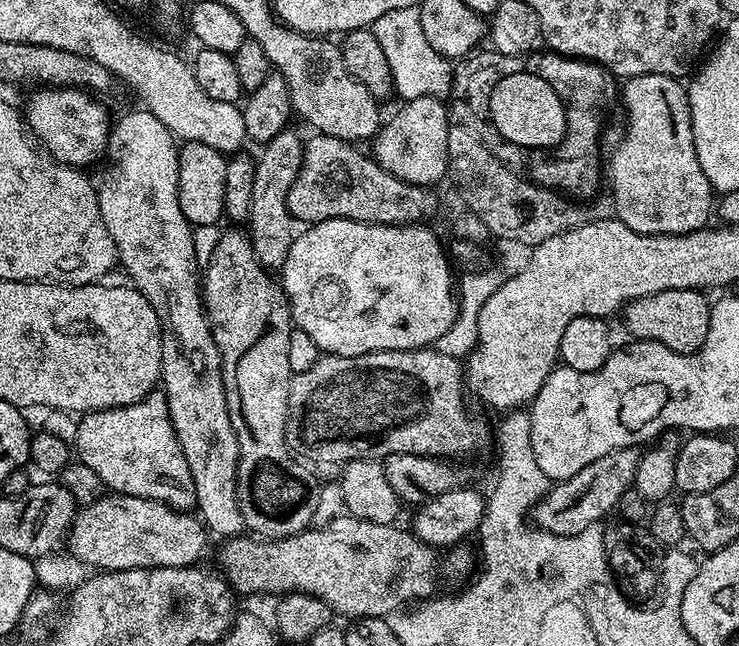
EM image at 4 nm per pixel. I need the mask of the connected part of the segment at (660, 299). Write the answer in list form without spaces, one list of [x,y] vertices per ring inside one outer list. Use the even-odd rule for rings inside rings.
[[[694,288],[662,290],[653,296],[643,296],[641,300],[632,300],[622,309],[624,328],[632,340],[653,340],[675,352],[689,356],[697,352],[706,342],[710,330],[710,300],[703,291]]]

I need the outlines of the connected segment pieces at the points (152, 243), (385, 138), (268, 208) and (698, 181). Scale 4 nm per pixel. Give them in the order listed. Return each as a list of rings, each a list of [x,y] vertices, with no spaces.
[[[139,110],[140,112],[128,112],[120,121],[113,123],[108,136],[107,151],[112,152],[112,165],[108,168],[108,173],[104,176],[104,181],[99,181],[98,195],[100,198],[100,213],[106,222],[106,230],[110,230],[110,238],[114,238],[114,246],[116,247],[116,255],[118,257],[119,267],[125,268],[128,271],[128,276],[136,291],[143,294],[146,302],[150,302],[150,306],[158,314],[160,319],[160,337],[162,338],[162,366],[160,367],[160,375],[162,377],[162,391],[164,397],[168,400],[168,416],[172,419],[172,425],[176,431],[176,437],[180,443],[182,454],[186,458],[186,462],[190,466],[190,474],[194,478],[194,486],[196,487],[196,508],[198,516],[203,521],[203,525],[213,537],[219,538],[235,538],[245,531],[244,518],[242,510],[238,504],[238,490],[236,489],[236,471],[238,470],[238,438],[234,434],[234,426],[230,426],[230,414],[228,413],[228,403],[226,402],[226,390],[224,389],[224,375],[222,374],[222,366],[220,365],[220,351],[212,337],[212,325],[208,322],[208,314],[205,311],[204,301],[202,299],[202,280],[198,275],[198,263],[195,258],[193,225],[189,224],[187,218],[182,214],[182,206],[178,206],[178,141],[172,135],[172,131],[166,126],[162,126],[162,122],[158,122],[158,118],[154,118],[154,114],[147,110]]]
[[[423,96],[413,100],[403,101],[399,105],[401,108],[393,114],[392,120],[385,119],[379,128],[378,133],[370,140],[370,155],[394,178],[402,182],[417,184],[423,188],[436,186],[440,179],[448,176],[448,151],[446,150],[446,138],[450,123],[448,120],[448,110],[445,101],[438,96]]]
[[[292,128],[279,132],[260,150],[255,161],[254,185],[252,189],[251,214],[248,233],[254,254],[261,265],[269,270],[283,269],[293,241],[294,221],[289,214],[288,198],[290,186],[294,184],[303,160],[303,139]]]
[[[662,74],[630,76],[623,81],[622,100],[623,96],[628,133],[613,150],[608,170],[606,166],[607,179],[608,176],[612,179],[610,200],[614,205],[615,219],[630,226],[630,230],[647,236],[681,236],[705,227],[709,223],[708,215],[714,212],[714,189],[706,174],[702,174],[702,166],[698,166],[694,154],[694,134],[685,85],[677,77]]]

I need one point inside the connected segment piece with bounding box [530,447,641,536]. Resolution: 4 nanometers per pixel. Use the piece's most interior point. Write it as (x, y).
(569, 506)

